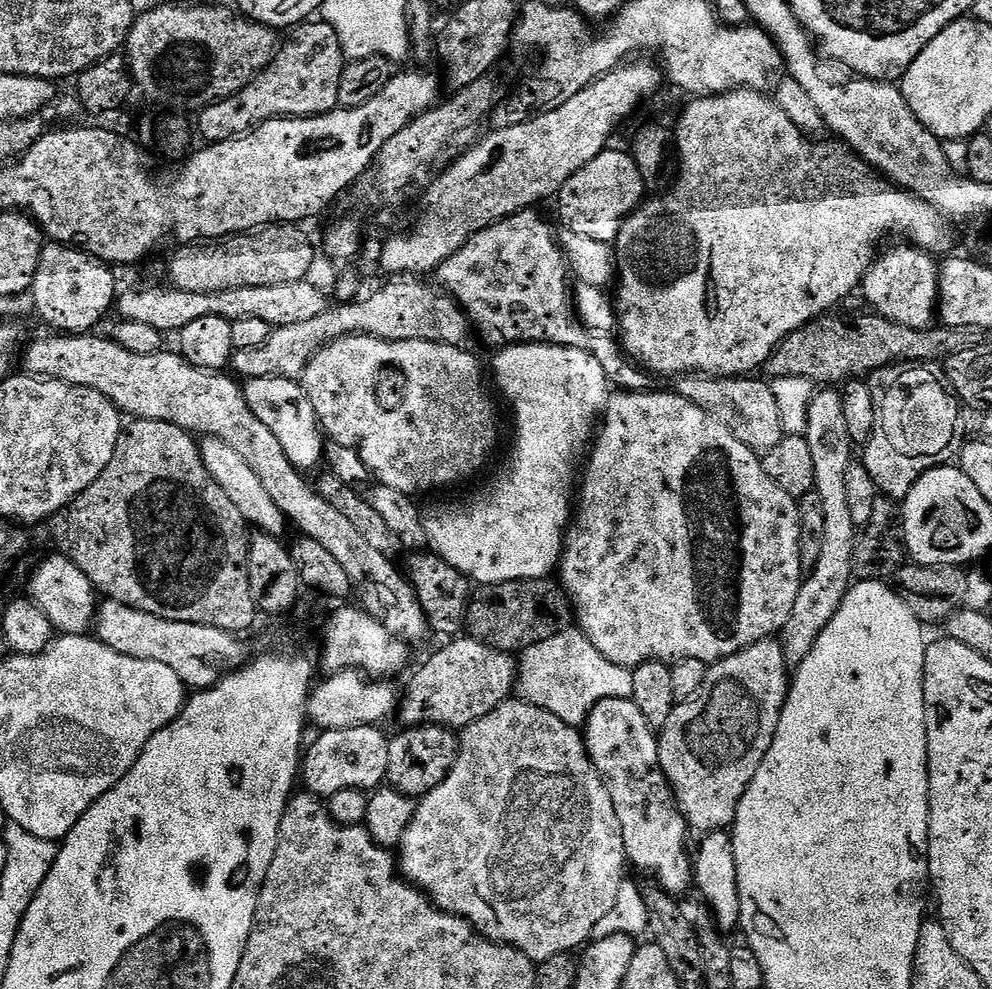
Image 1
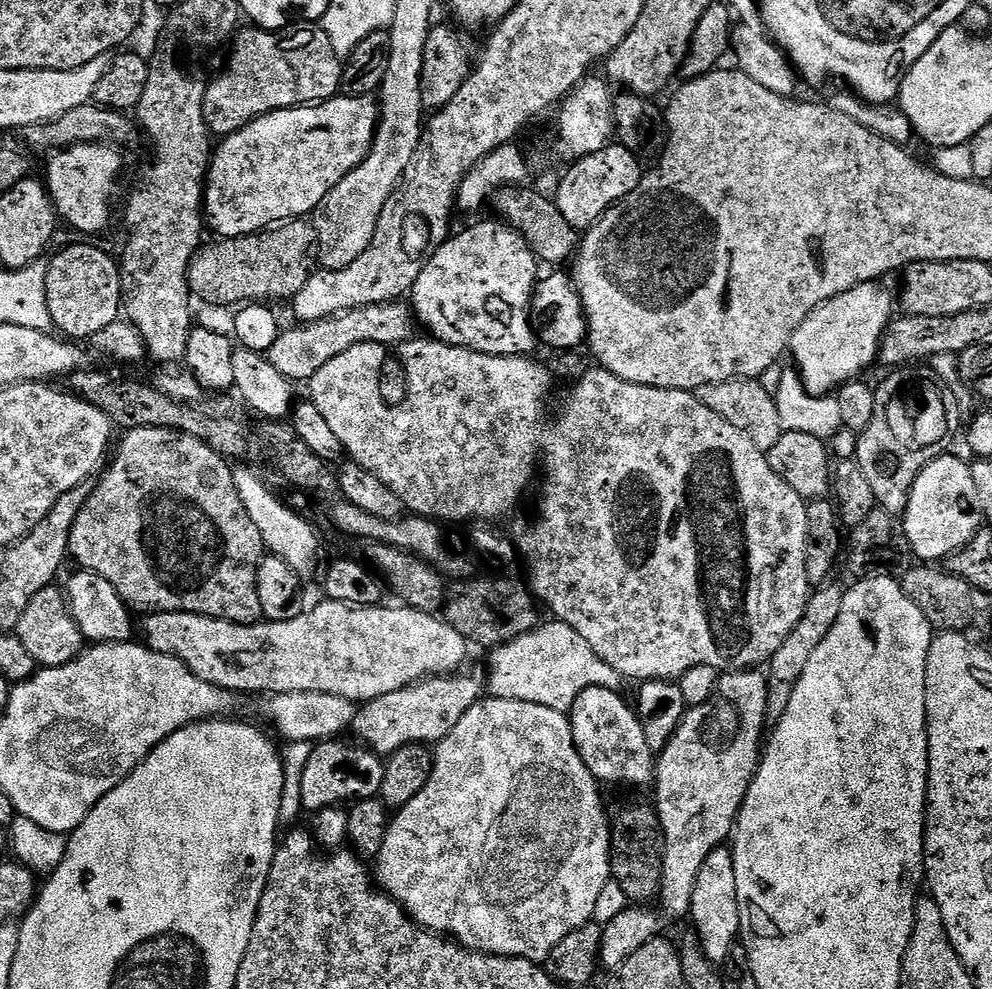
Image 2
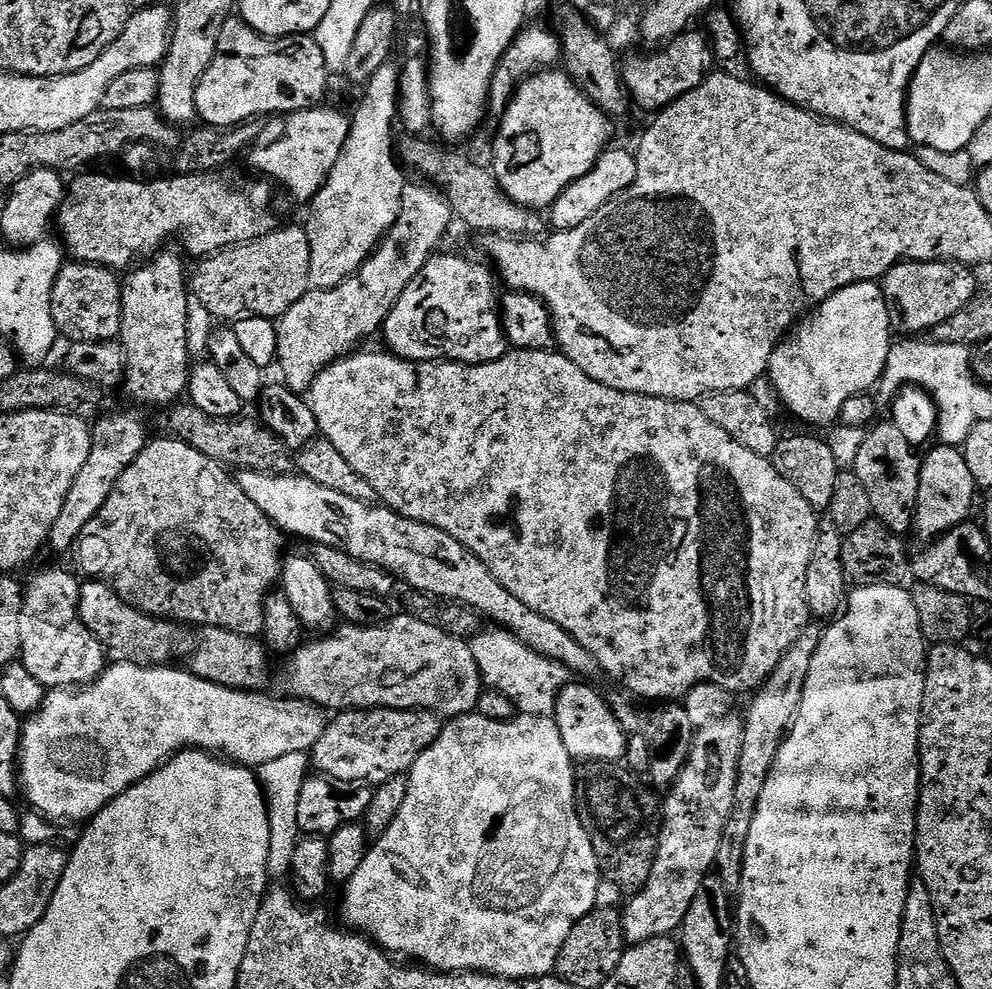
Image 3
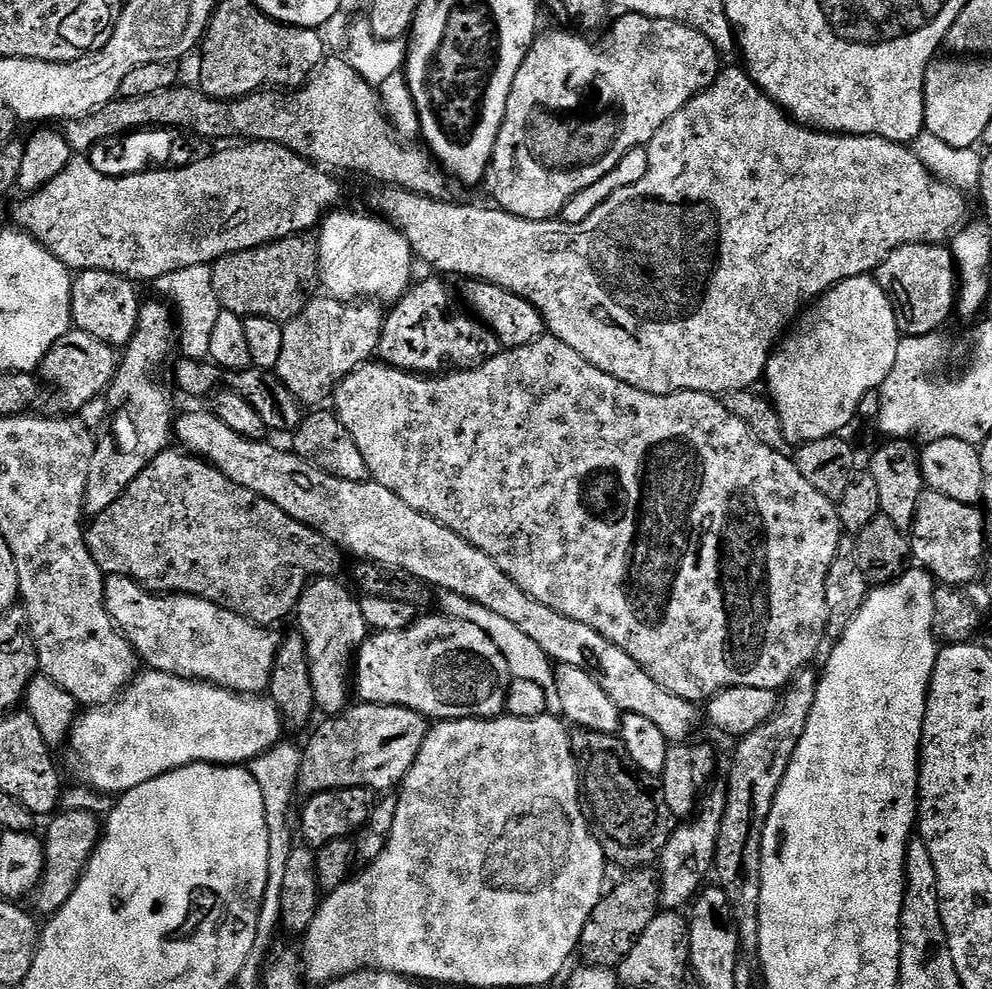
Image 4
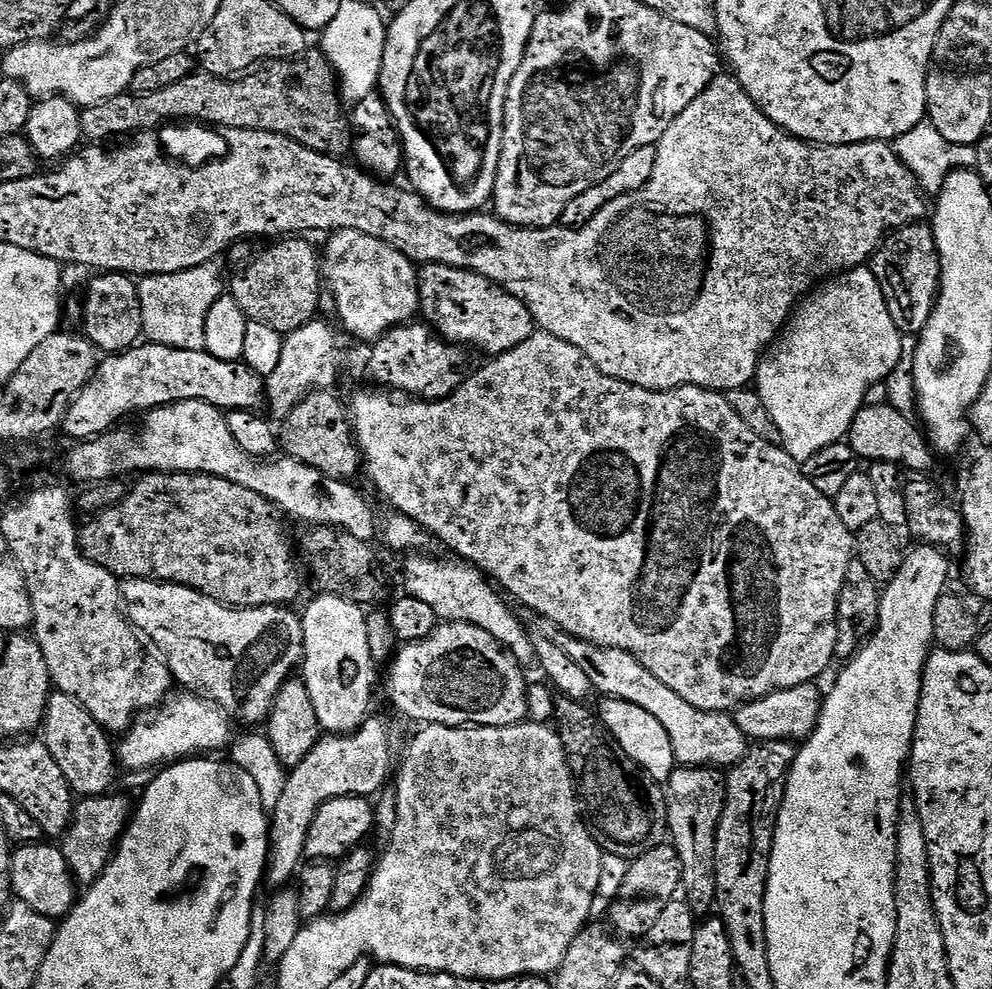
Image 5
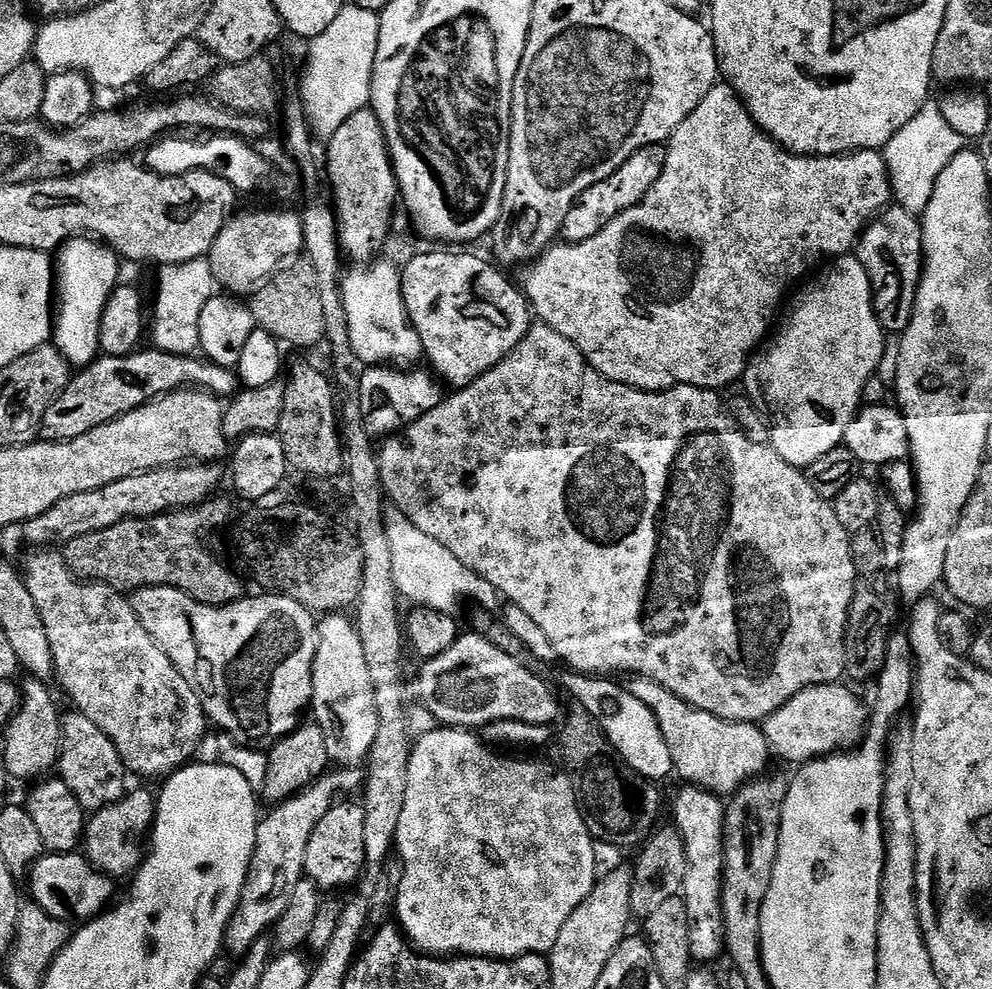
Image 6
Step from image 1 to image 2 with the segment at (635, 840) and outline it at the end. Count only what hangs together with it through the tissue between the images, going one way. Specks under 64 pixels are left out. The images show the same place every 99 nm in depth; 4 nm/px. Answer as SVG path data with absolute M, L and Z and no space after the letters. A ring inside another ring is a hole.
M591 688L582 690L582 694L575 699L570 713L572 737L576 743L578 754L582 762L590 770L590 774L598 782L608 784L629 784L632 788L640 788L643 784L651 785L654 780L654 753L646 742L644 728L640 724L640 717L634 711L633 705L620 697L619 691L610 688Z

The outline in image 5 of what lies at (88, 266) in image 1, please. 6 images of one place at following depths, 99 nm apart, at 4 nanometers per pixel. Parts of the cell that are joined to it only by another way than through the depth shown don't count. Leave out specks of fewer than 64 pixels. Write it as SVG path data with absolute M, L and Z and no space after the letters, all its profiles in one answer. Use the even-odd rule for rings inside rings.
M106 272L93 277L84 296L83 335L93 348L104 354L123 353L136 347L144 336L137 281L123 272Z

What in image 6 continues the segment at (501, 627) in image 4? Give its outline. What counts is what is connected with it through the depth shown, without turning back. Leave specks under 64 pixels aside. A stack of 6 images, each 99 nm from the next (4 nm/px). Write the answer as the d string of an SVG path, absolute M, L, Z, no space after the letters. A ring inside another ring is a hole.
M393 509L387 515L385 524L387 537L390 538L390 554L393 555L395 588L405 601L410 600L415 607L426 607L451 615L457 613L458 603L464 598L478 600L477 605L483 611L499 609L500 595L490 582L458 561L446 546L423 533L399 510Z

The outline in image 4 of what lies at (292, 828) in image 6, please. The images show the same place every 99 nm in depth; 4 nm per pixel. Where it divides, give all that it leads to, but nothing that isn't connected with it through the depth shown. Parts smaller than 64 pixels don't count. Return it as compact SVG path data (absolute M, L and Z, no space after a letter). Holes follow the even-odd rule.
M356 702L325 720L328 720L325 724L315 725L316 733L302 748L297 786L304 798L335 788L368 788L377 794L391 793L406 778L410 766L414 766L430 727L425 717L397 704Z

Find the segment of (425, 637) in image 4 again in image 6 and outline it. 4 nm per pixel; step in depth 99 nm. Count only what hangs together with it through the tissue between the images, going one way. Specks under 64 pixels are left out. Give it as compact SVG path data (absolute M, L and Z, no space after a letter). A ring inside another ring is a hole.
M460 634L456 641L448 650L438 654L432 659L425 659L422 666L424 669L420 672L420 677L416 680L416 692L420 695L419 703L431 714L433 721L439 722L444 726L451 726L454 728L467 728L469 730L480 730L485 726L498 722L499 720L517 720L518 722L526 722L527 724L543 724L545 726L551 725L552 719L560 712L560 704L556 701L554 693L548 689L548 680L543 676L536 676L530 670L526 670L526 666L522 662L518 662L514 658L510 658L510 654L502 654L502 650L498 650L498 646L494 646L486 638L477 636L475 634Z

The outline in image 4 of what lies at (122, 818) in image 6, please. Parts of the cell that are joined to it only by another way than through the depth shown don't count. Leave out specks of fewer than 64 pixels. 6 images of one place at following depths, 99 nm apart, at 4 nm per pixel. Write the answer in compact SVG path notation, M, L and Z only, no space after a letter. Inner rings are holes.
M72 808L69 812L63 812L53 815L47 821L47 824L49 823L48 833L43 833L42 836L45 866L40 884L34 891L37 913L57 912L66 902L66 898L70 898L70 894L74 894L74 890L86 870L88 860L92 857L92 851L95 850L102 835L101 817L96 817L94 813L87 812L84 808Z

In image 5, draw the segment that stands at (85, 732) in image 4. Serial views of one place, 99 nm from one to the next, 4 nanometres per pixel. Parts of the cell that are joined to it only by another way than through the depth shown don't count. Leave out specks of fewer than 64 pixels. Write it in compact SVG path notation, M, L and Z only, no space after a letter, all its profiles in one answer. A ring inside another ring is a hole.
M173 695L161 704L155 714L149 715L152 716L149 720L137 719L132 727L123 733L121 740L124 741L118 744L118 760L123 767L125 764L136 772L142 771L143 768L159 769L161 766L195 757L197 754L215 753L212 752L215 748L229 747L233 739L233 725L229 717L208 701L201 700L199 696L179 695Z

